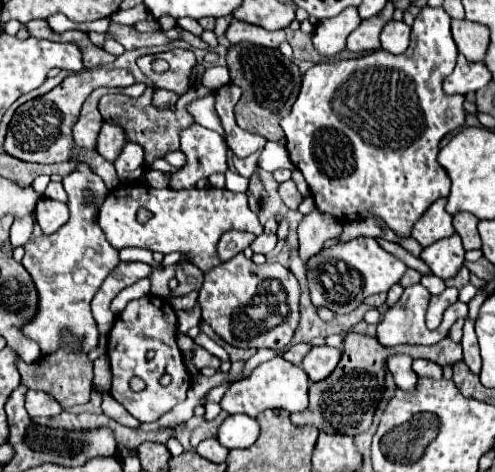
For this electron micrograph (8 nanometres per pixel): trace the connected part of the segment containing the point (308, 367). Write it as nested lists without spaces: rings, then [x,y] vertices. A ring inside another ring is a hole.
[[[315,346],[303,358],[301,368],[305,370],[305,374],[309,376],[311,382],[319,382],[319,380],[327,378],[335,370],[339,358],[341,358],[341,350],[339,348]]]

